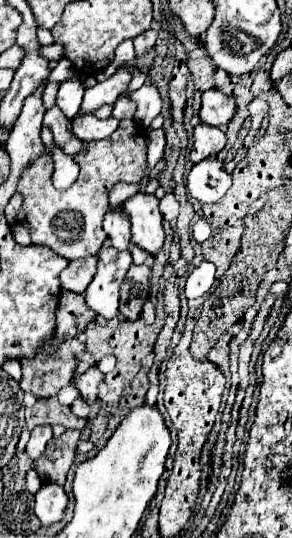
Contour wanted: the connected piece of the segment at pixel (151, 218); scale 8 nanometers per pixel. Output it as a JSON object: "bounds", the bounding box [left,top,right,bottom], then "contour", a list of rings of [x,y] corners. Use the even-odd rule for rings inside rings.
{"bounds":[121,193,165,255],"contour":[[[137,193],[123,203],[121,211],[131,221],[131,243],[155,255],[165,237],[159,199],[149,193]]]}

